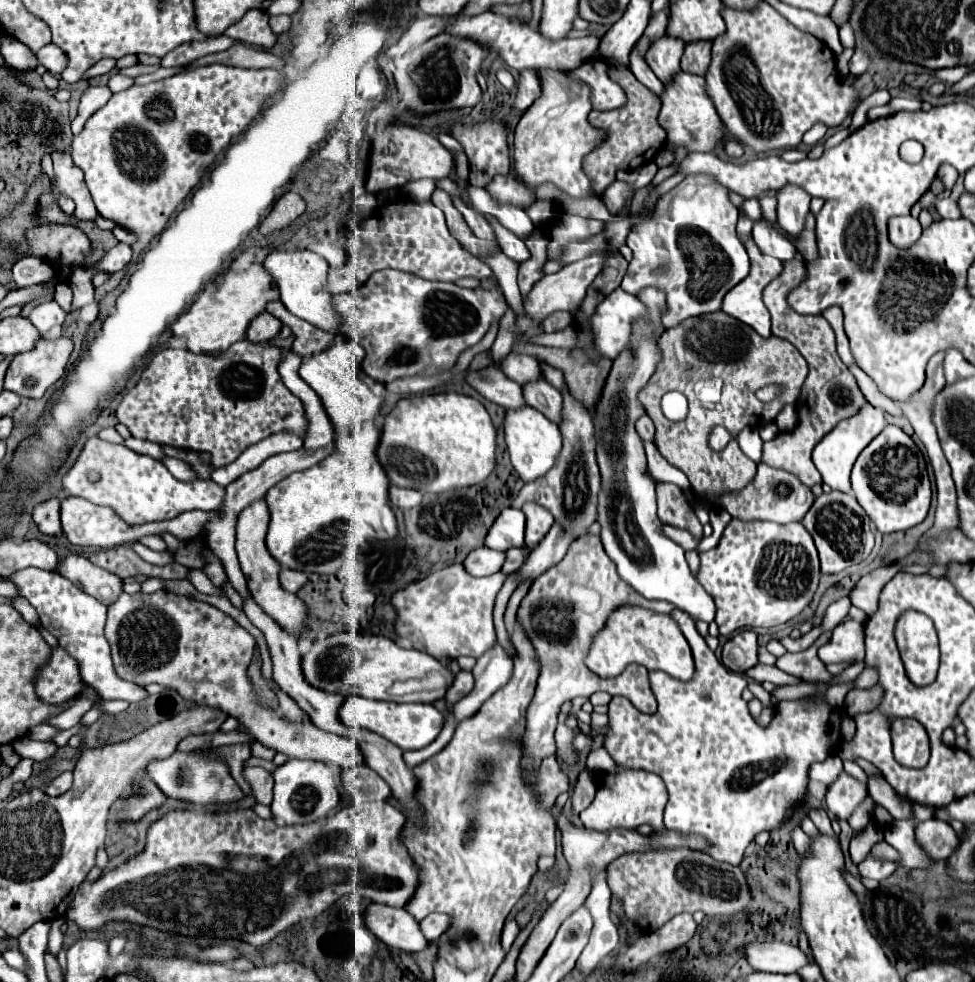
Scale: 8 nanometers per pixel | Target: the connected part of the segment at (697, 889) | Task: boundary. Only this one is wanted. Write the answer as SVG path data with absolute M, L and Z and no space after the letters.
M673 849L671 853L625 853L609 863L609 885L613 897L621 899L625 909L625 919L633 923L637 929L637 937L655 933L661 929L671 917L679 913L695 913L703 911L707 917L739 917L747 911L751 905L751 889L747 883L745 873L735 867L721 861L715 861L707 853L695 853L691 849Z

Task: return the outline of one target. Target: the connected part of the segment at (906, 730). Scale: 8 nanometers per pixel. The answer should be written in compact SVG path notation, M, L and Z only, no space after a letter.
M895 719L891 723L895 759L901 765L923 768L930 757L929 738L924 727L915 719Z

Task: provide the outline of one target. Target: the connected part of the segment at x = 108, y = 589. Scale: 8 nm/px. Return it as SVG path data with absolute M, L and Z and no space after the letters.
M69 555L67 559L59 561L57 573L67 577L71 583L75 583L85 593L93 595L97 601L101 601L107 607L115 603L117 597L123 593L121 577L93 565L89 559L81 555Z

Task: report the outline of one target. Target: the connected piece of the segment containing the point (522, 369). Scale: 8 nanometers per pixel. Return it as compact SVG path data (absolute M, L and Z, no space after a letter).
M509 353L503 361L501 361L501 371L507 373L507 377L511 377L513 381L517 381L519 385L527 385L527 383L535 383L539 379L543 379L543 371L541 371L541 363L529 355L519 355L519 353Z

